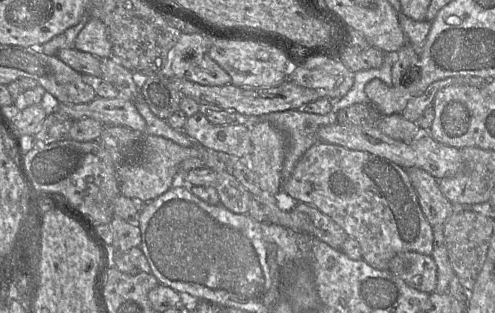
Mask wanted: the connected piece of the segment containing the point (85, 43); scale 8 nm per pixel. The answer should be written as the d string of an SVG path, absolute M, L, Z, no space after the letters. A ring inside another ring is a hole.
M92 16L77 35L74 48L99 58L111 57L112 44L105 24Z

